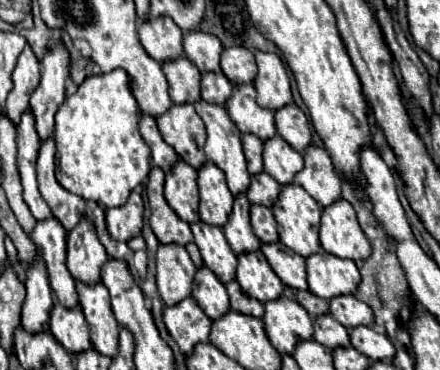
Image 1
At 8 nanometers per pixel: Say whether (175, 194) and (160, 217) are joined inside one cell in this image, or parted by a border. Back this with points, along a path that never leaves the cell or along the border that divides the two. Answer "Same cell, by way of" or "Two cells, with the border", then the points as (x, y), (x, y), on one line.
Two cells, with the border (166, 172), (164, 198), (167, 200), (168, 206), (184, 222), (190, 224)

